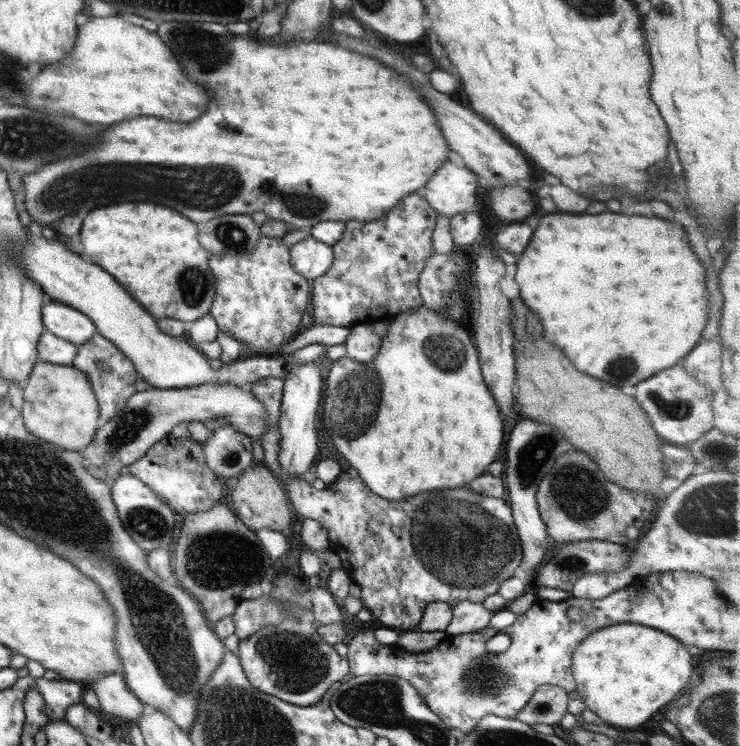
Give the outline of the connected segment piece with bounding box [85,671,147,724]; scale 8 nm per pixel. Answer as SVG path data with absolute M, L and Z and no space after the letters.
M112 672L91 682L85 688L91 689L98 698L103 711L120 718L122 722L137 723L147 711L147 706L126 687L121 672Z

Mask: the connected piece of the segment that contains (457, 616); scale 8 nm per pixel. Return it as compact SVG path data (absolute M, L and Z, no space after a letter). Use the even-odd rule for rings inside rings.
M462 600L450 608L451 618L444 628L449 636L475 632L488 625L492 612L483 608L481 603Z

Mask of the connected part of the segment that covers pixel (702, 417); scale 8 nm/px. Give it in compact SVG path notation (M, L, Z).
M682 363L656 372L653 376L633 385L634 399L647 415L656 435L670 445L683 446L713 427L710 402L713 393L699 386L692 376L684 372Z

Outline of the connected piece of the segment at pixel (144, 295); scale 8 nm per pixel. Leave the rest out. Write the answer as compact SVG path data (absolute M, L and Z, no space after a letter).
M115 204L89 212L80 224L79 233L83 247L83 252L78 254L81 260L93 262L111 274L155 320L170 318L193 322L209 312L215 296L214 276L208 265L209 252L197 244L197 226L181 214L155 204Z

